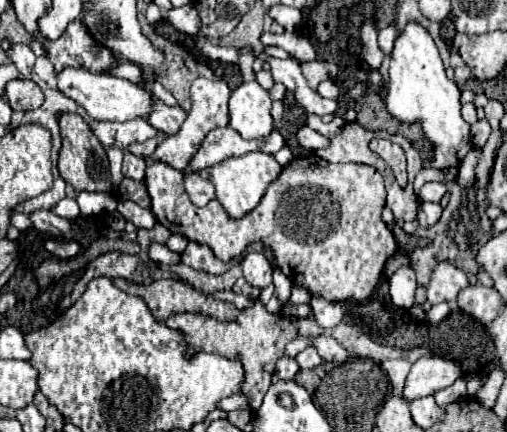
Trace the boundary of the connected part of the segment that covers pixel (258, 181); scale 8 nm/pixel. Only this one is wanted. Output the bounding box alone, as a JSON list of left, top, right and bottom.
[200,152,282,218]

